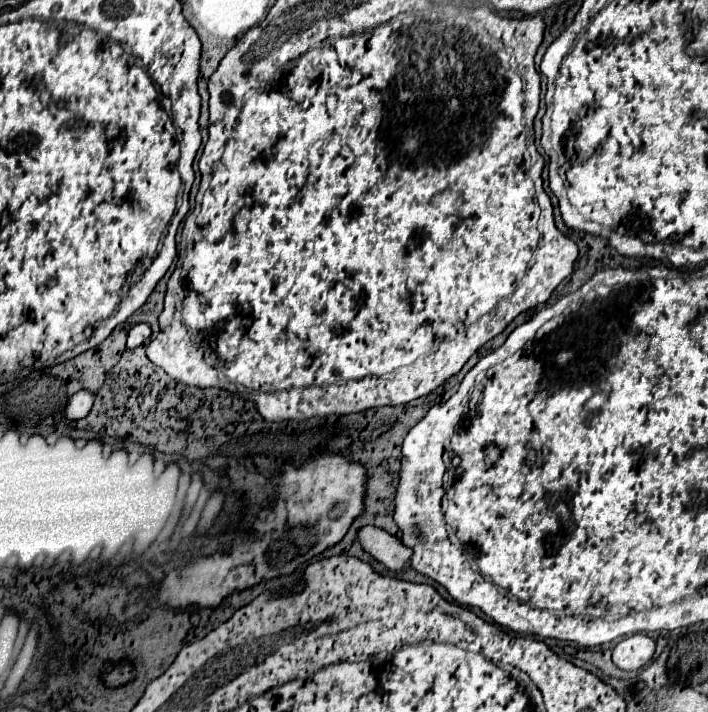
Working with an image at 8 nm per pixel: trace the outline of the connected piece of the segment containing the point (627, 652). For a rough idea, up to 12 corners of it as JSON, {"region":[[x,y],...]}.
{"region":[[646,634],[616,644],[612,660],[622,670],[640,670],[656,650]]}

